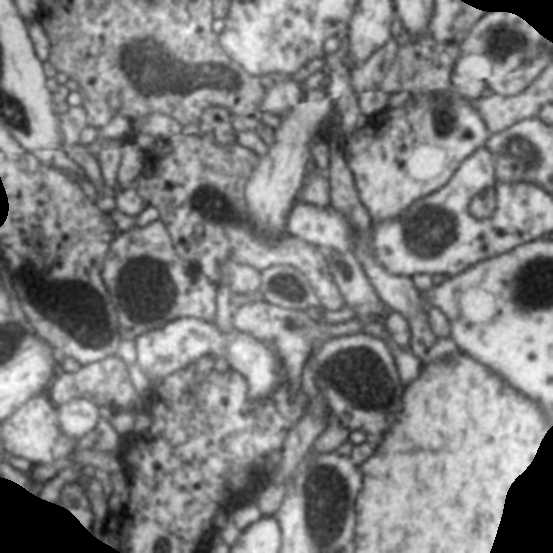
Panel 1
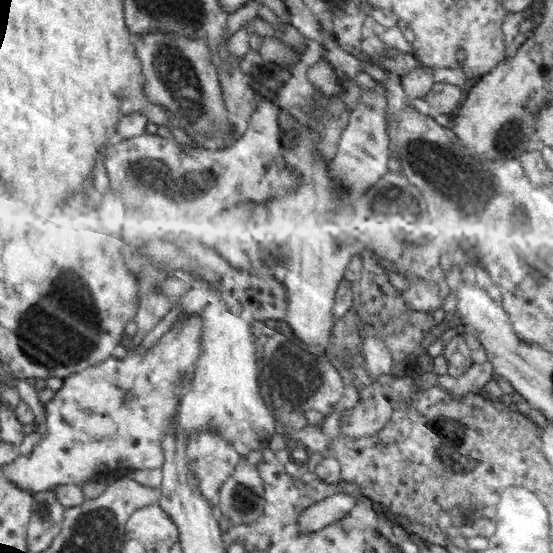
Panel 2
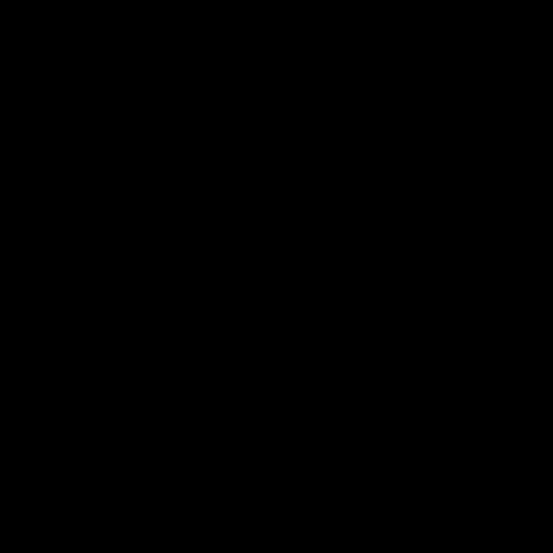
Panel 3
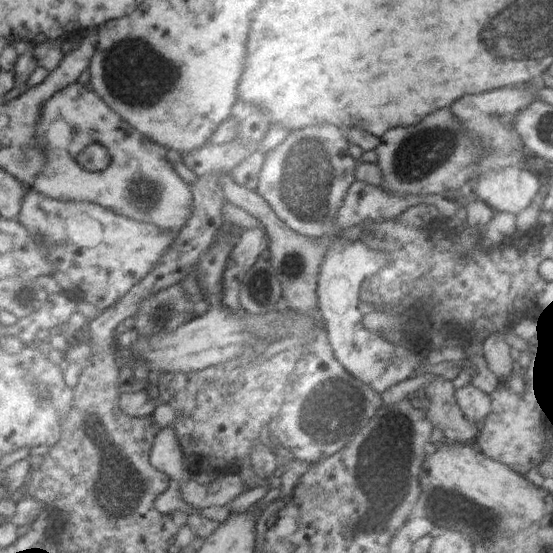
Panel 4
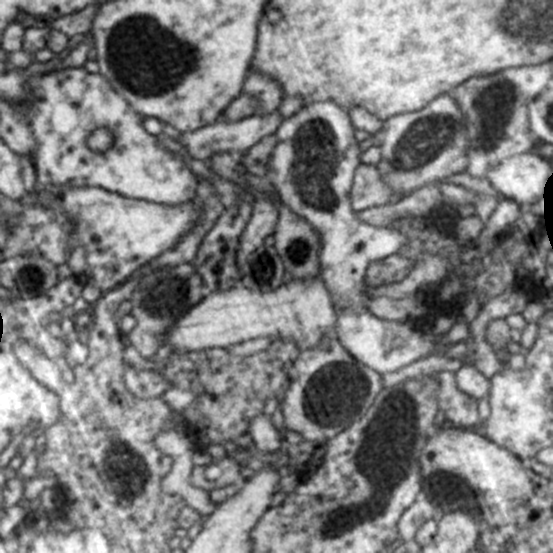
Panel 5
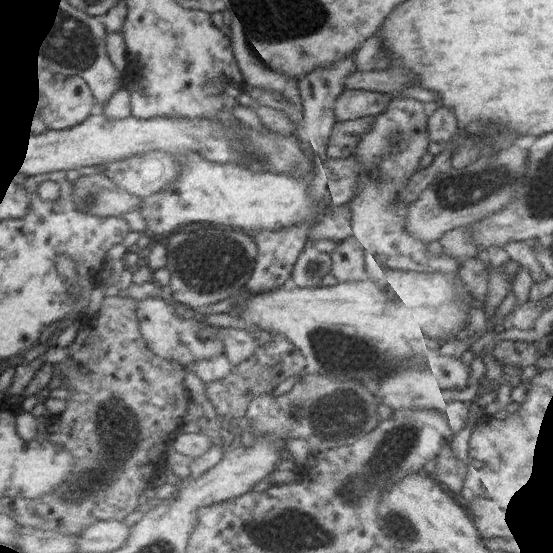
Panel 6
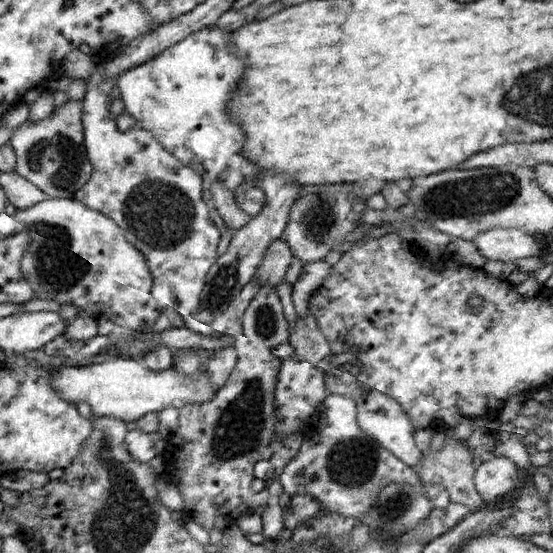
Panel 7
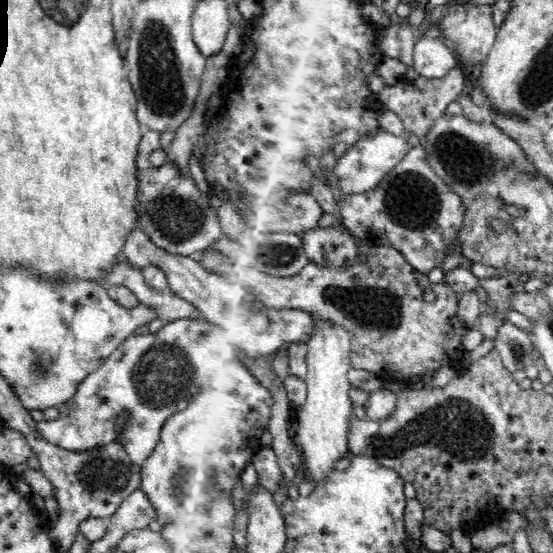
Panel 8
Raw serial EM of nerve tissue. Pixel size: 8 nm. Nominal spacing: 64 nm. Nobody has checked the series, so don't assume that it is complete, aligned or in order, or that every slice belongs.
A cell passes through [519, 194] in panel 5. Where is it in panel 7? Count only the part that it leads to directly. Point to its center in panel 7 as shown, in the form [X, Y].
[513, 246]

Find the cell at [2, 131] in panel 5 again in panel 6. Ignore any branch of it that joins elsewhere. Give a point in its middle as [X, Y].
[97, 0]

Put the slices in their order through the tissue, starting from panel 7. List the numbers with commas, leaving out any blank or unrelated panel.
7, 8, 1, 4, 5, 2, 6

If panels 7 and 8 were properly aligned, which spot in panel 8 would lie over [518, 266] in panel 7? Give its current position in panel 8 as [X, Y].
[230, 20]

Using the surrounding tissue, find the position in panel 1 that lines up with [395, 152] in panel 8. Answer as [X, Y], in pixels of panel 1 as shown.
[143, 341]

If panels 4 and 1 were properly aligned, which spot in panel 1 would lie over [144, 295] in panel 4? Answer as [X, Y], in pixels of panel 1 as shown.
[339, 183]

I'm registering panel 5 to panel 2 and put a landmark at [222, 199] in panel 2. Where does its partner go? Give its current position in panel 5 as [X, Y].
[311, 220]

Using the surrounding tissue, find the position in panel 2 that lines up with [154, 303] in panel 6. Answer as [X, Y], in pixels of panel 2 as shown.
[341, 424]

